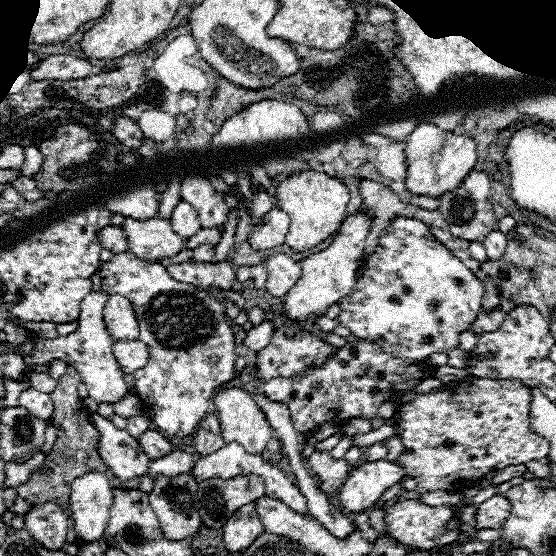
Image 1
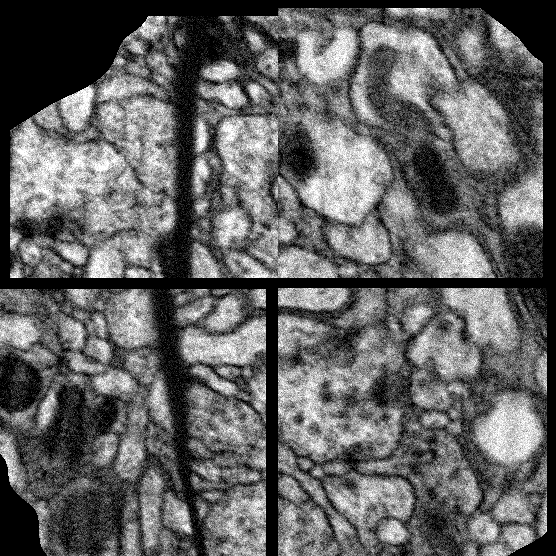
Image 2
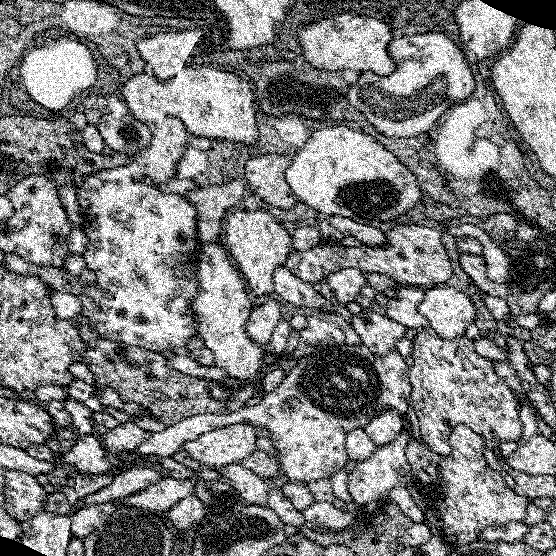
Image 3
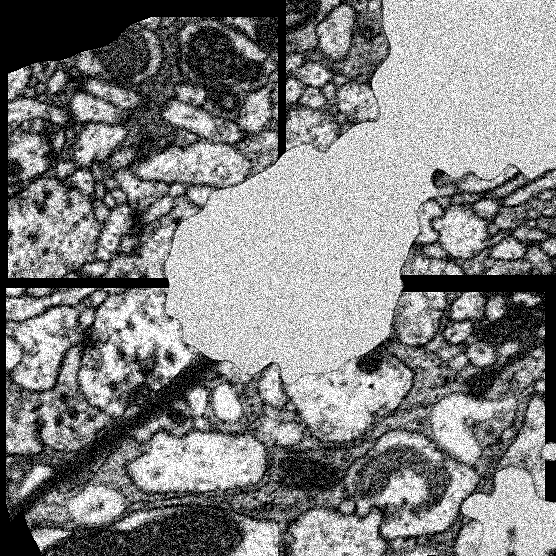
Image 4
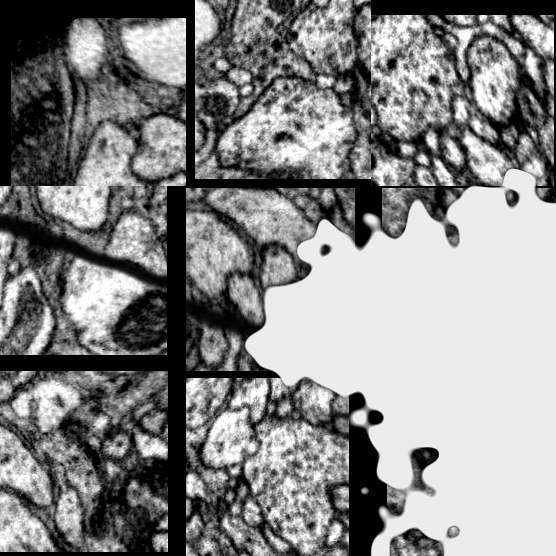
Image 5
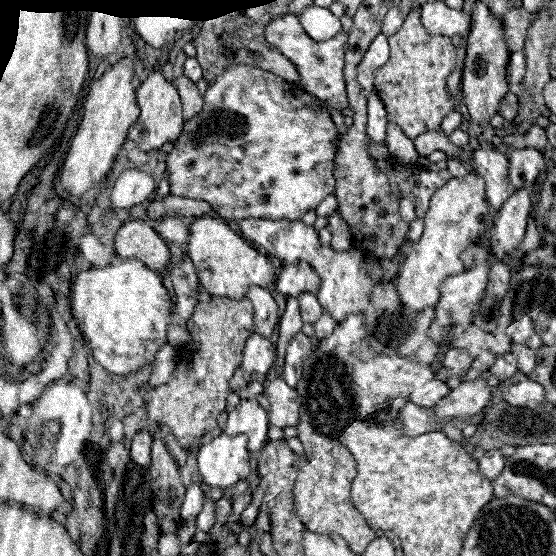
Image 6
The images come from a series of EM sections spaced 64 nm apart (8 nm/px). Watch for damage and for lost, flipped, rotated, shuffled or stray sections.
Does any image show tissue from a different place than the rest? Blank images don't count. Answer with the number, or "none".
none

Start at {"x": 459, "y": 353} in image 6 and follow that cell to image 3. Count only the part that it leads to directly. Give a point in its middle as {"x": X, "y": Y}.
{"x": 300, "y": 495}

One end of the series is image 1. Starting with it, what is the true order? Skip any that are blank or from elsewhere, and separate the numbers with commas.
1, 5, 3, 2, 4, 6

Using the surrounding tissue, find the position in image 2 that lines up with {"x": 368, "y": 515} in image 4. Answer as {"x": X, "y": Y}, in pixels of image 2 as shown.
{"x": 446, "y": 113}

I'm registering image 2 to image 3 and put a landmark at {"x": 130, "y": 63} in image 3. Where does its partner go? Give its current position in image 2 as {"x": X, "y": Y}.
{"x": 496, "y": 356}

